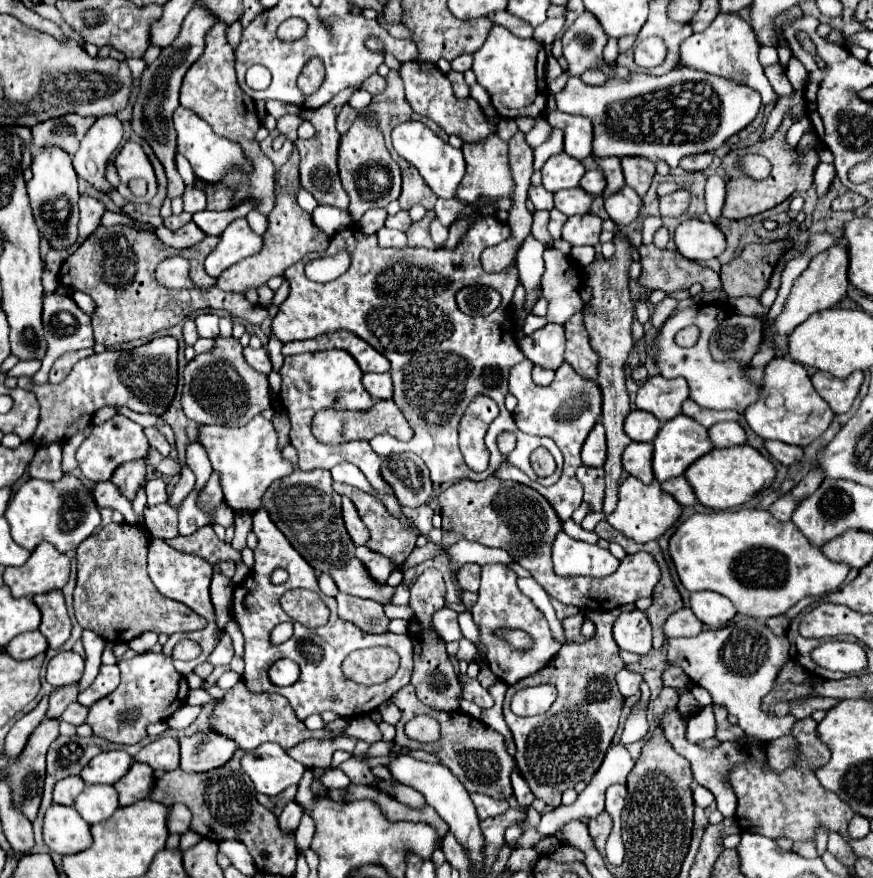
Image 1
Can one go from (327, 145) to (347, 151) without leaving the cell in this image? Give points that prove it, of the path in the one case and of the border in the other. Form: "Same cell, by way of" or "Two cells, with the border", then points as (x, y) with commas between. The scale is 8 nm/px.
Two cells, with the border (341, 135), (337, 151), (337, 163), (338, 168), (340, 169), (341, 183), (343, 183), (344, 190), (348, 193), (349, 196), (348, 211)

